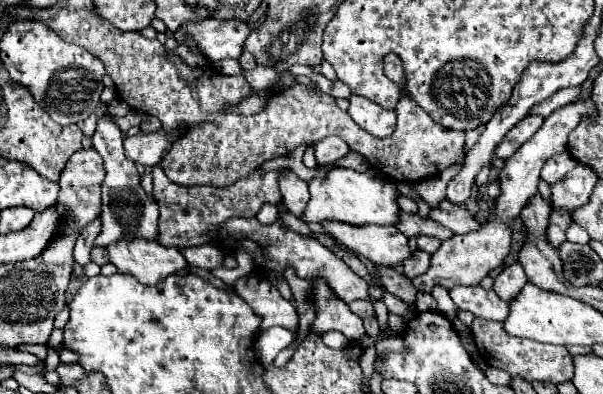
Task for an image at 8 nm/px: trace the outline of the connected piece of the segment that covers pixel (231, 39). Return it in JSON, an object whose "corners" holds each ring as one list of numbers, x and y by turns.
{"corners":[[206,17,202,21,190,21,182,31,176,31,174,37,178,43,184,41,184,35,190,35,200,51,212,61,218,59,238,59,244,53,244,41,254,31,256,25,242,19,216,19]]}

